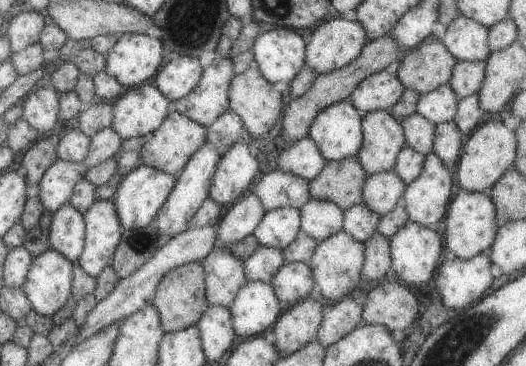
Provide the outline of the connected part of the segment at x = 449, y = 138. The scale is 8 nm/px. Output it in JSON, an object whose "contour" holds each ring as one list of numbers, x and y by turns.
{"contour":[[452,121,435,125,431,154,437,156,443,166,453,166,460,154,464,139,465,137,459,133]]}

